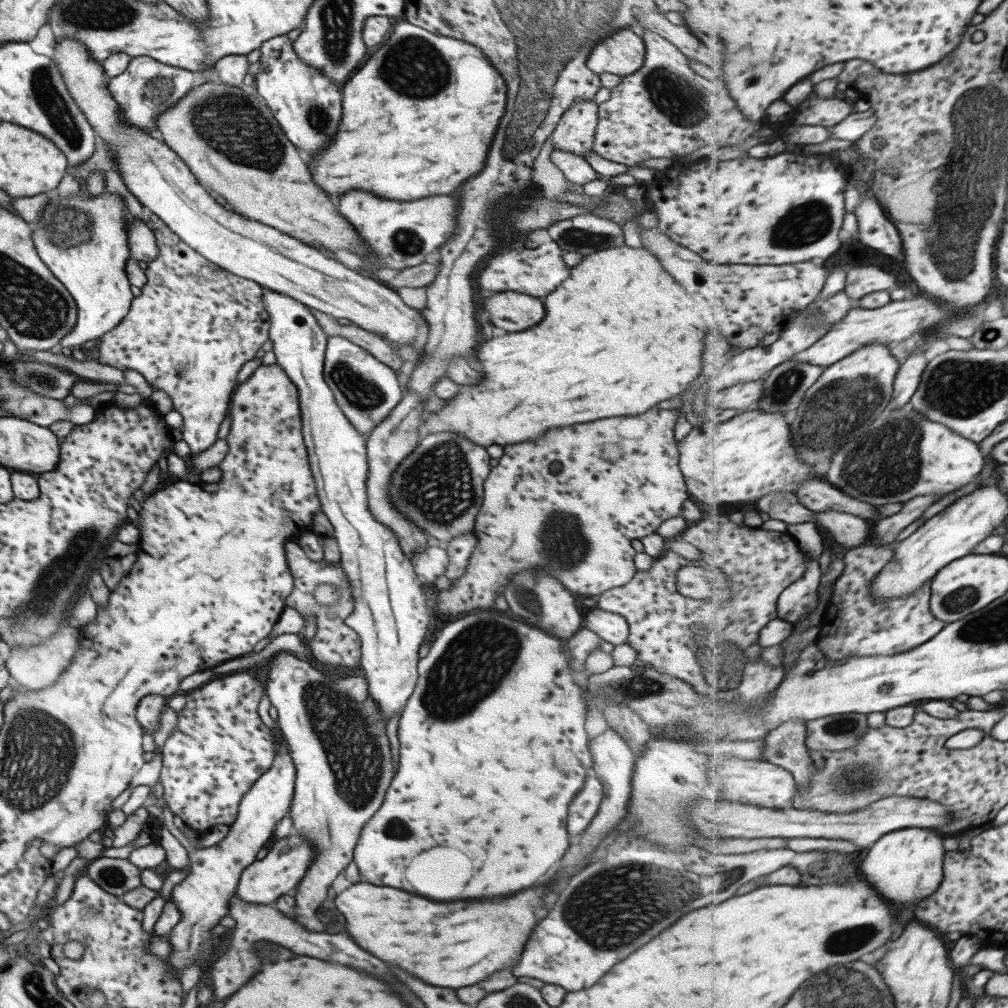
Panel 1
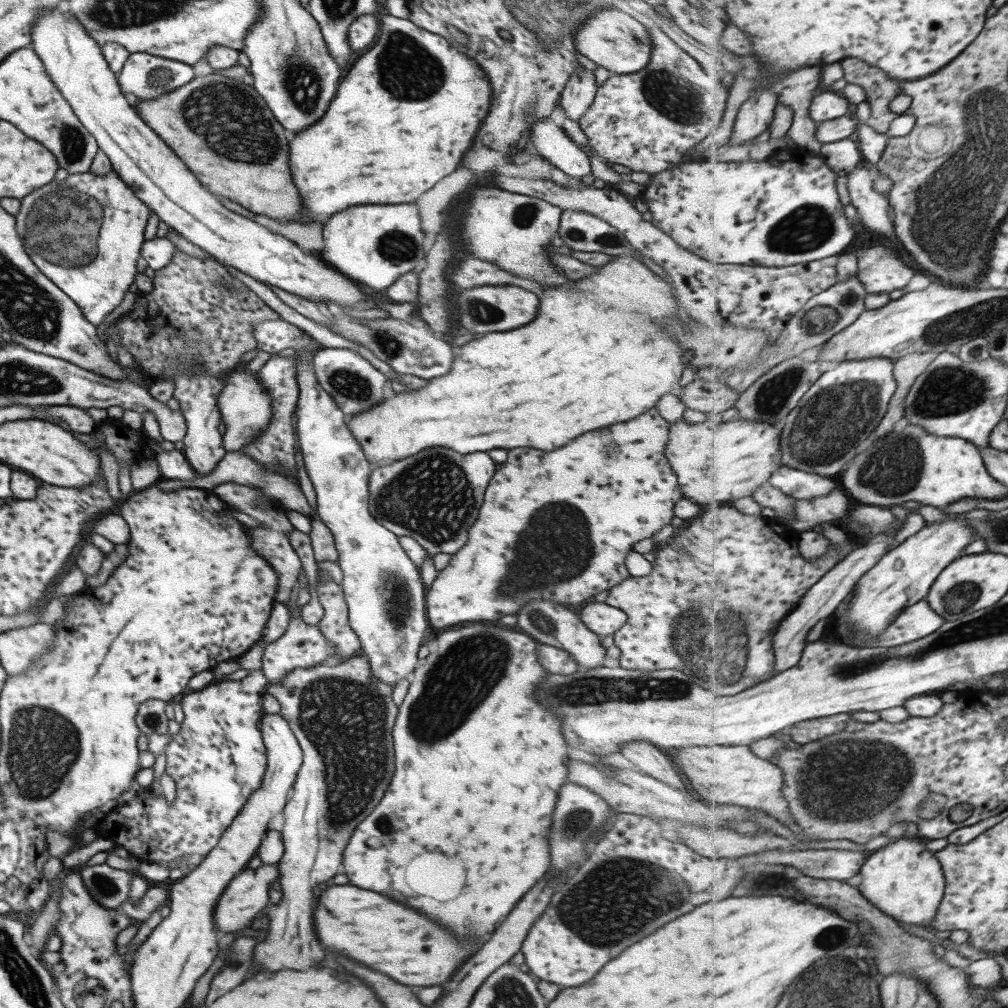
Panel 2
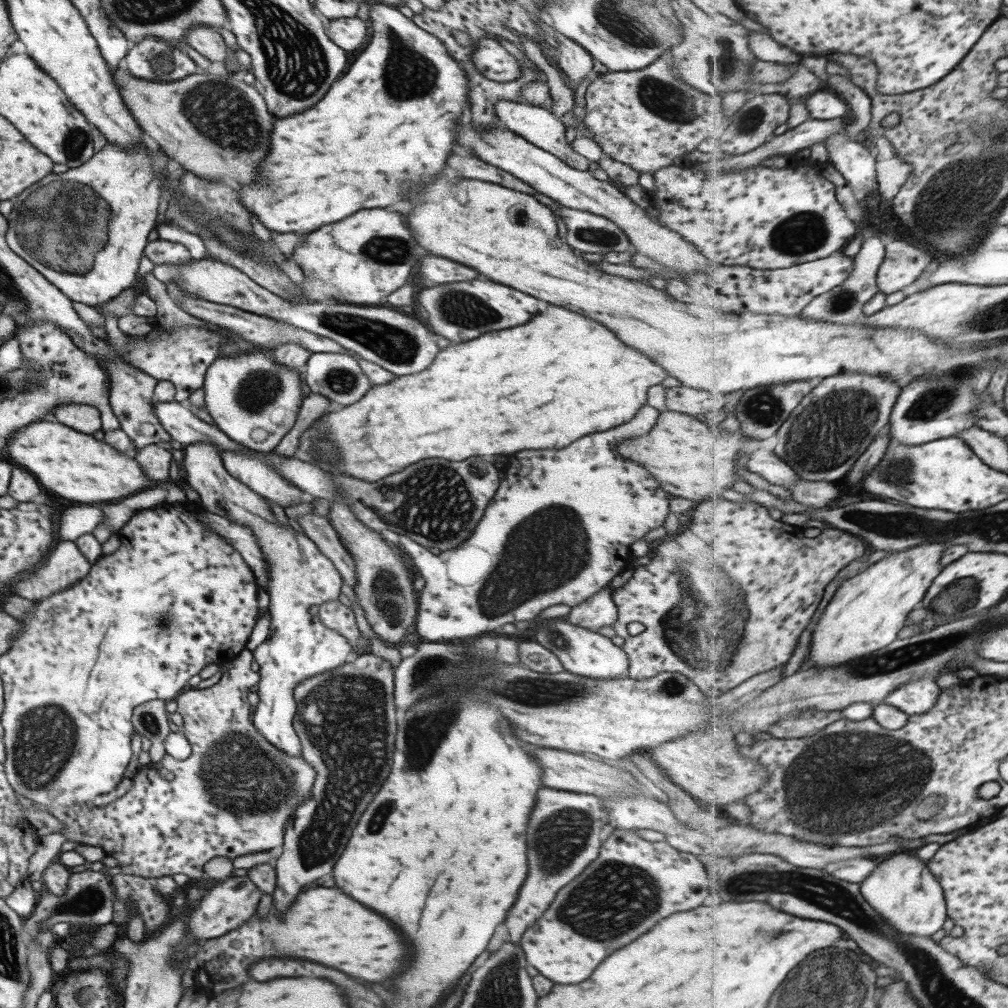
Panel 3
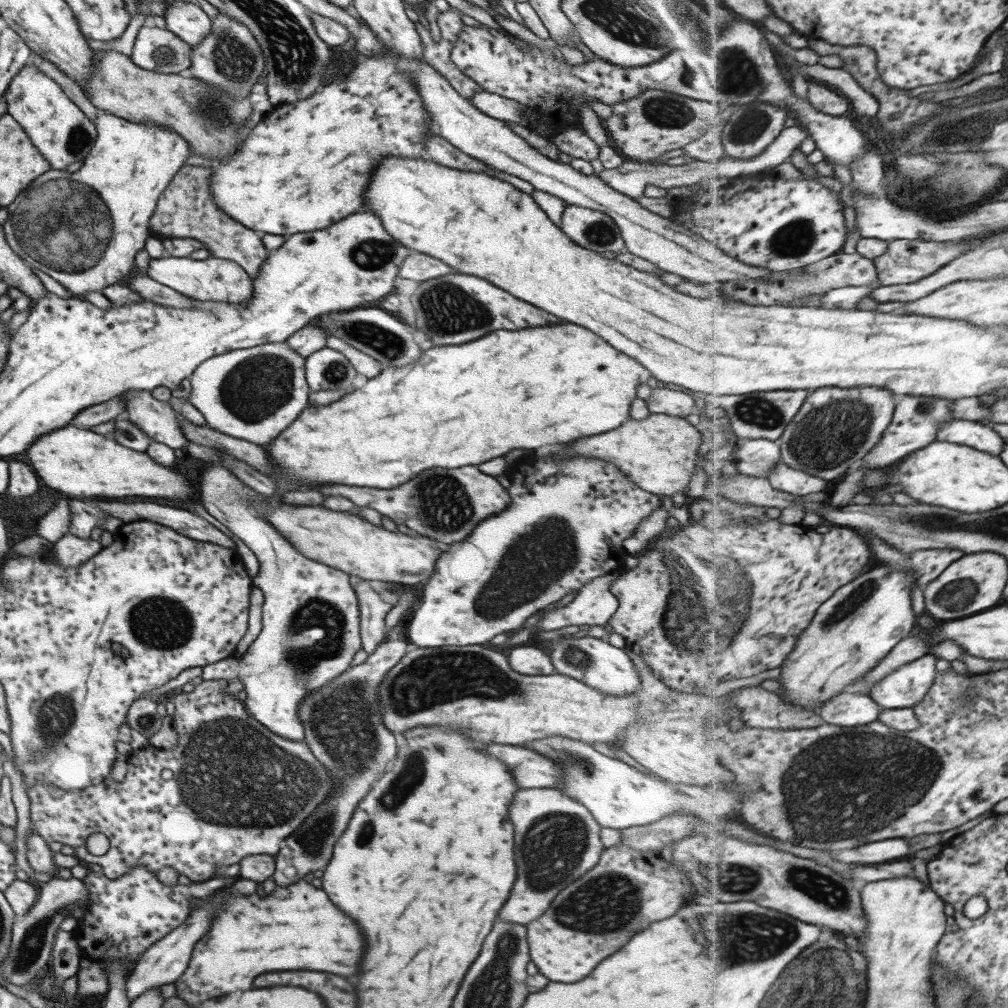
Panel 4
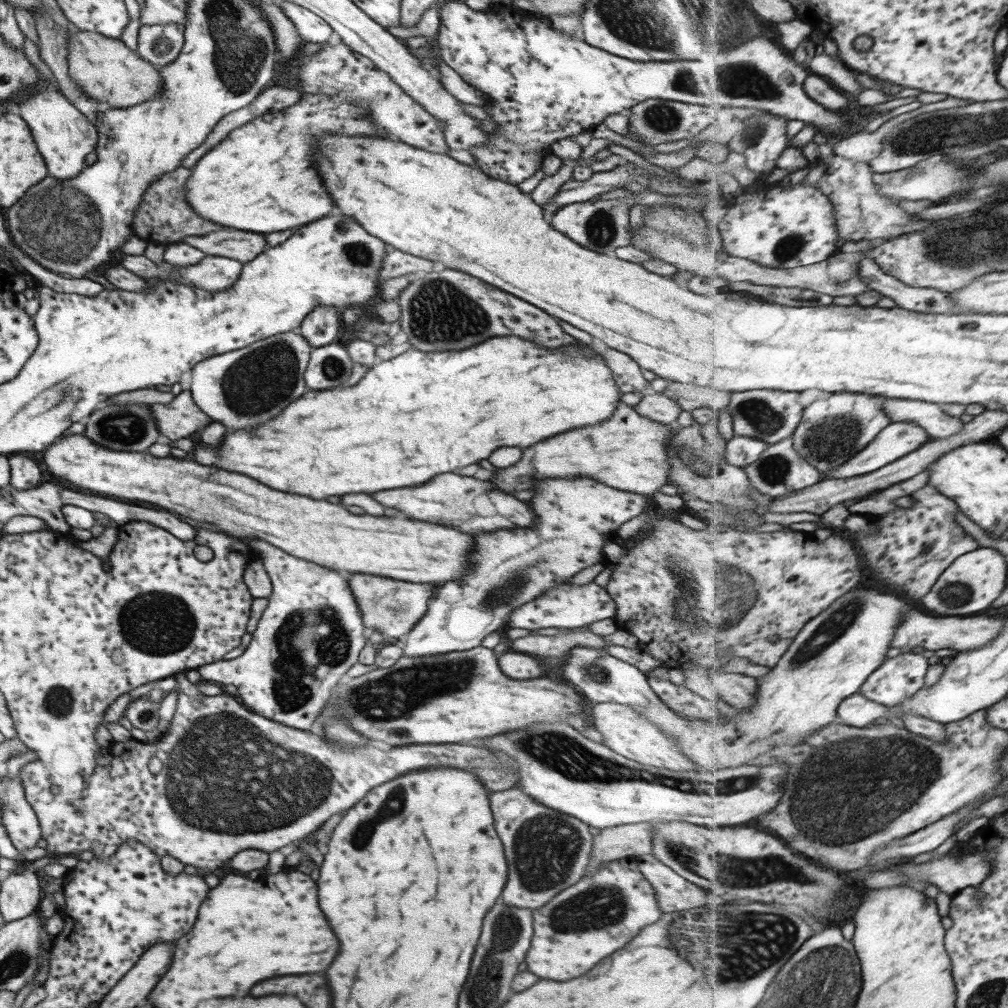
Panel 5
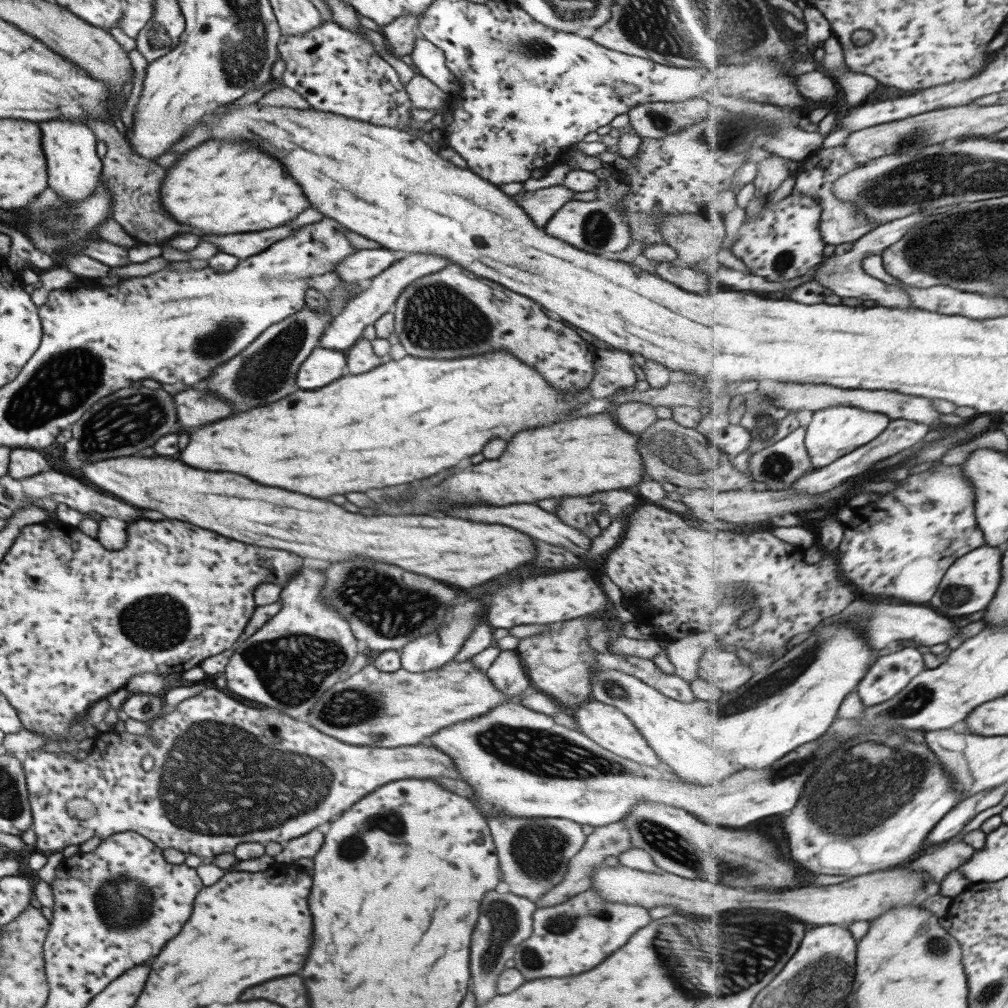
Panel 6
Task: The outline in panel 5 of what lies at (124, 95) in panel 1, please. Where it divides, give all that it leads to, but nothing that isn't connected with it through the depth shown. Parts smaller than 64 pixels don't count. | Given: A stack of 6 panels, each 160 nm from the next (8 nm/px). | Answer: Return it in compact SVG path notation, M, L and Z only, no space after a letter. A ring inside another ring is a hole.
M181 25L140 26L135 53L151 66L161 68L175 61L183 46Z

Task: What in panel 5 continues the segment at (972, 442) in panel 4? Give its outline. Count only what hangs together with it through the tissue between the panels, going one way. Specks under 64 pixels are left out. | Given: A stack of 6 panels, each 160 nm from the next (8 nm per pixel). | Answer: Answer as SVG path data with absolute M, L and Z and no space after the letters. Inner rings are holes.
M886 398L884 409L895 422L914 422L922 426L931 436L937 440L951 438L959 434L965 428L961 418L951 416L942 409L941 404L933 402L919 402L919 400L907 400L898 398Z

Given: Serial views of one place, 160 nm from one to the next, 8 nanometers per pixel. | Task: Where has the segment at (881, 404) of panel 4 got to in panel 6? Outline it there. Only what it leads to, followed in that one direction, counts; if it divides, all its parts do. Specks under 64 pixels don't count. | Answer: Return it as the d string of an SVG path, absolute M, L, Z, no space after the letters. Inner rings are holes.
M830 406L828 409L813 412L812 420L807 425L806 447L811 455L815 469L832 464L856 448L864 447L875 441L890 425L892 418L887 414L873 412L856 406Z

